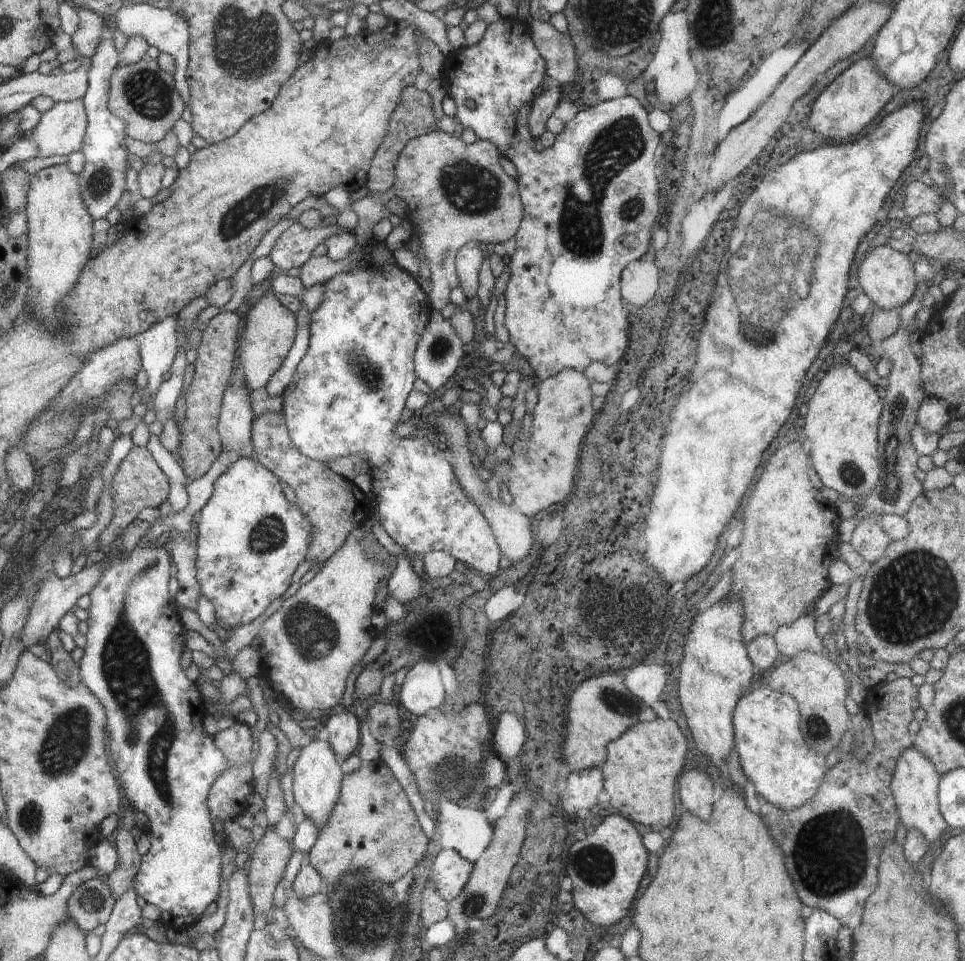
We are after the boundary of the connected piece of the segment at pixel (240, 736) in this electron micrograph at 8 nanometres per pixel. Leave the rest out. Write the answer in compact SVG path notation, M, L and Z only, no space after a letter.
M237 722L234 726L221 731L216 730L213 735L216 746L229 760L229 767L222 774L219 774L212 783L207 796L207 807L212 822L218 820L218 822L224 823L226 818L236 818L246 810L246 798L254 792L252 785L252 744L254 744L255 739L251 734L251 727L245 722Z

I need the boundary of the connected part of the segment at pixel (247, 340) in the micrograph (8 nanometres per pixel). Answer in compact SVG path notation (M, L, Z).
M272 289L252 307L243 319L243 328L238 348L237 366L244 369L244 382L249 392L264 388L270 377L282 366L295 341L297 318L295 313L284 307Z

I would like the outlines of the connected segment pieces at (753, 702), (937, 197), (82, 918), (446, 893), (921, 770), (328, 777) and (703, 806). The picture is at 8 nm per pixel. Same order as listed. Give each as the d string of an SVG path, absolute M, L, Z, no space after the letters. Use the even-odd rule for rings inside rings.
M770 687L746 692L738 701L733 712L733 729L735 748L740 756L740 764L744 774L754 782L758 795L762 795L768 802L781 809L797 809L808 799L811 799L818 786L821 785L826 771L825 757L816 754L808 748L799 729L799 706L790 695L773 691Z
M920 180L910 182L906 186L904 196L906 215L912 219L921 214L935 215L940 208L939 202L943 198L934 187L926 186Z
M94 878L83 882L74 890L68 899L67 911L71 920L88 933L108 922L115 901L110 887Z
M442 849L434 857L430 880L438 894L446 900L454 900L468 882L473 863L463 859L454 849Z
M913 744L905 748L898 757L891 780L891 789L897 804L895 810L899 812L900 822L904 823L907 830L919 830L929 847L948 830L948 823L939 809L939 780L940 774L932 761Z
M319 730L300 752L293 769L293 795L297 804L297 811L301 814L300 816L309 818L314 826L320 830L332 814L333 806L340 794L341 780L345 774L337 756L332 752L325 736ZM317 736L318 740L315 739Z
M696 767L683 770L678 777L680 802L684 812L696 815L700 820L709 822L713 813L714 785L706 771Z

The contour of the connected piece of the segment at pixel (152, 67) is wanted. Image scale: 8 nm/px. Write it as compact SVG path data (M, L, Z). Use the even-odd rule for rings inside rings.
M144 58L137 63L118 64L110 79L108 110L125 126L125 133L148 144L156 144L182 116L184 104L175 87L175 79L160 69L157 61Z

